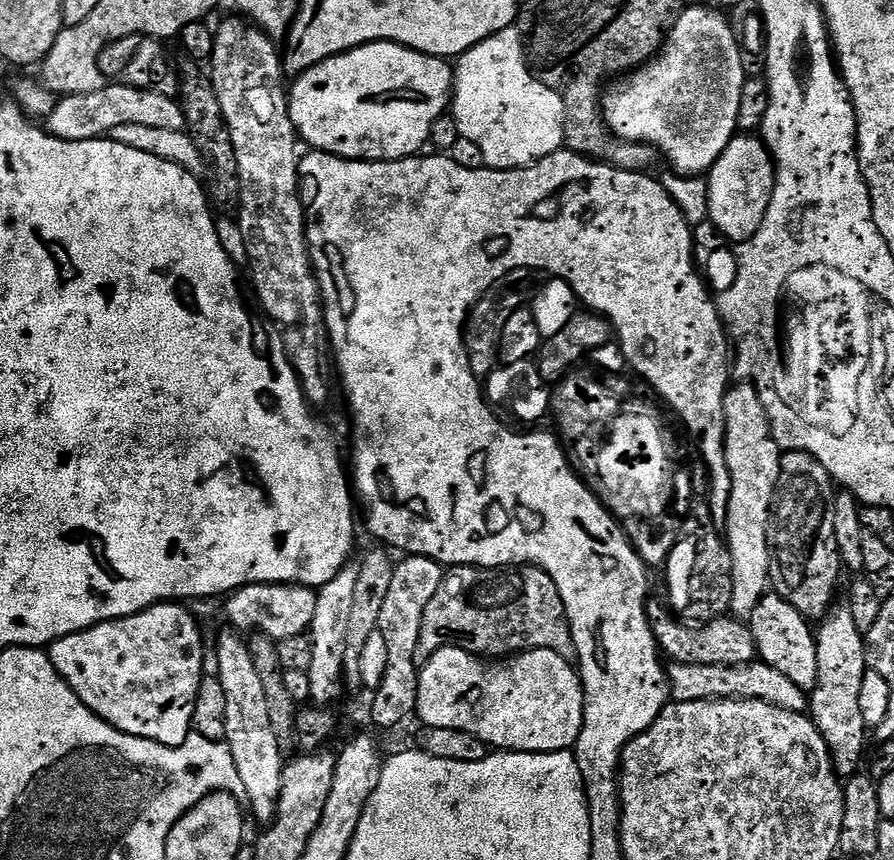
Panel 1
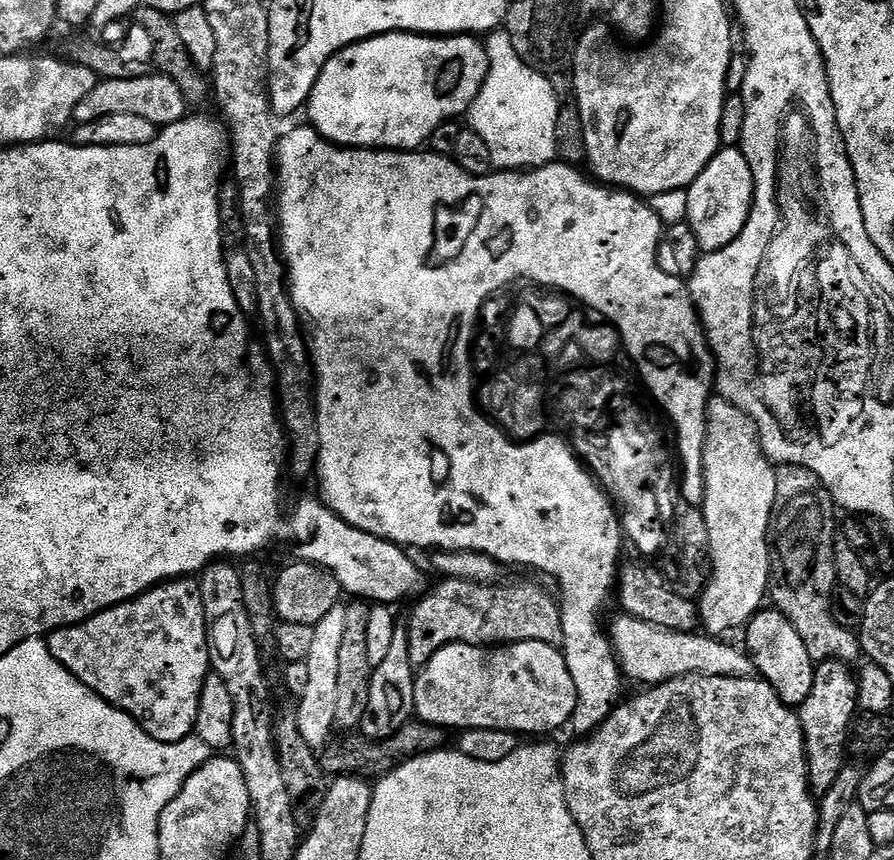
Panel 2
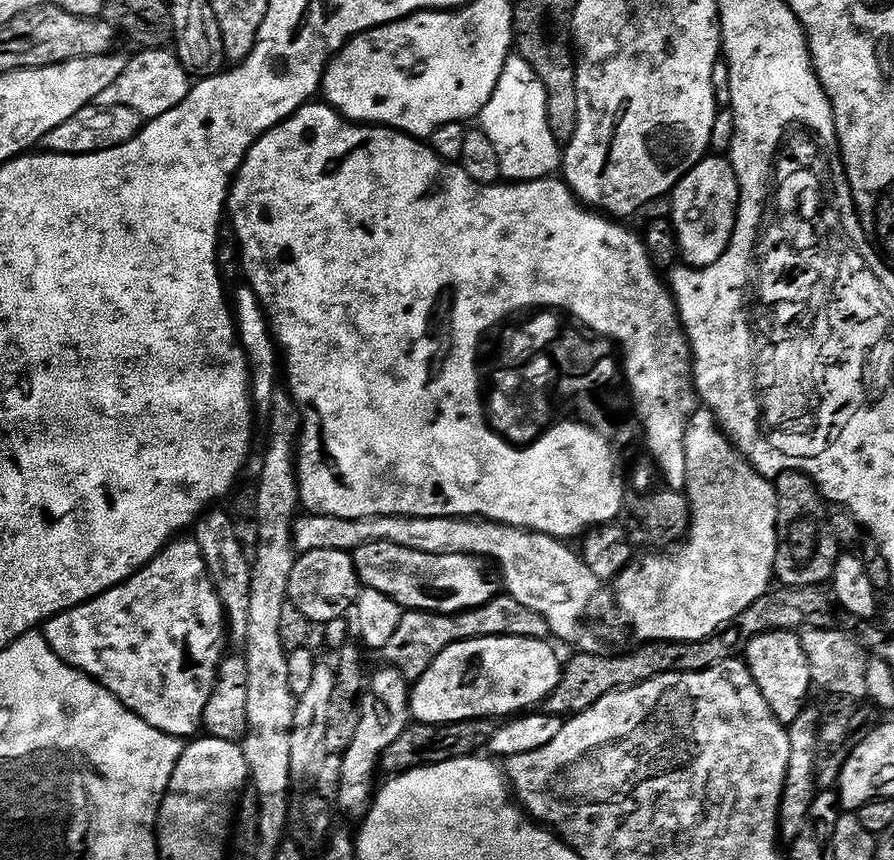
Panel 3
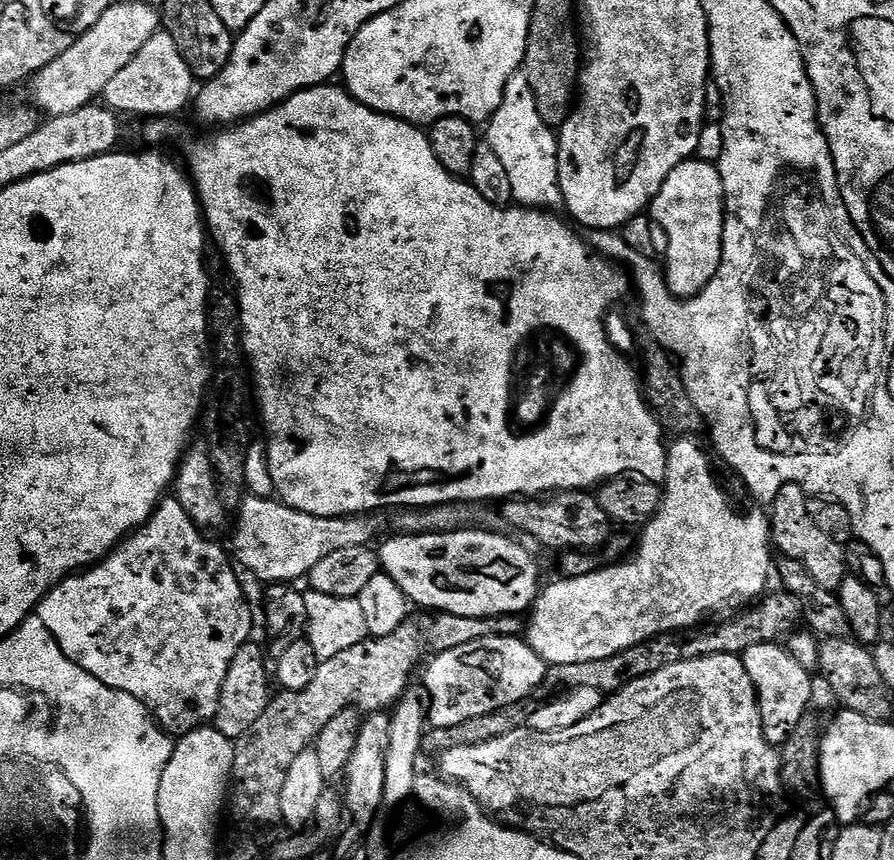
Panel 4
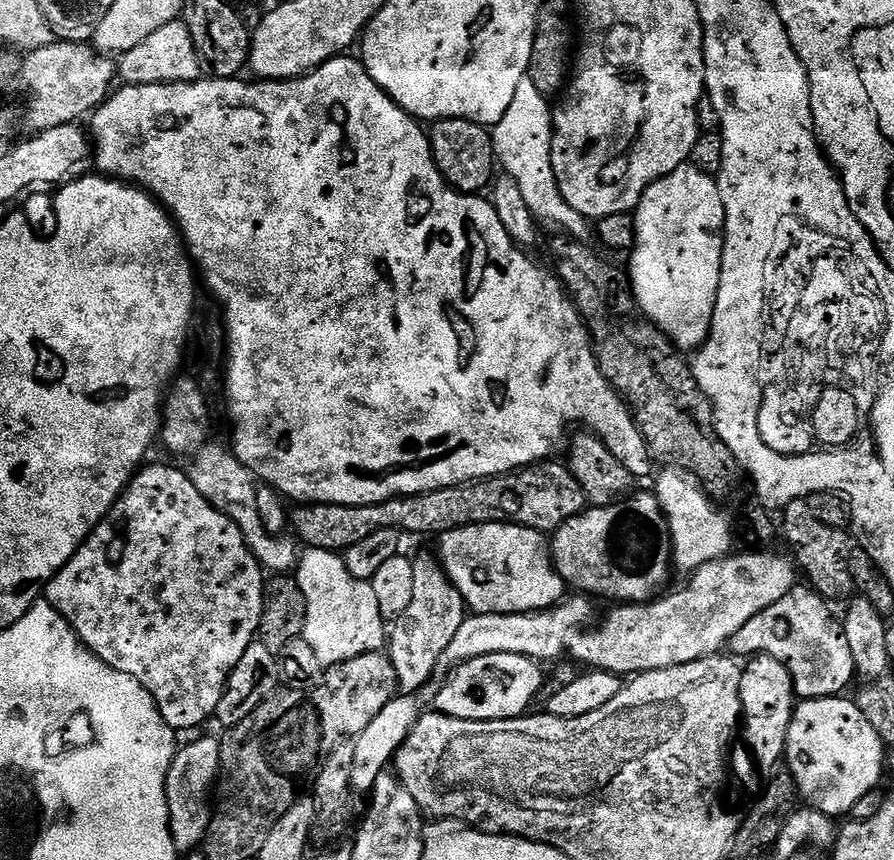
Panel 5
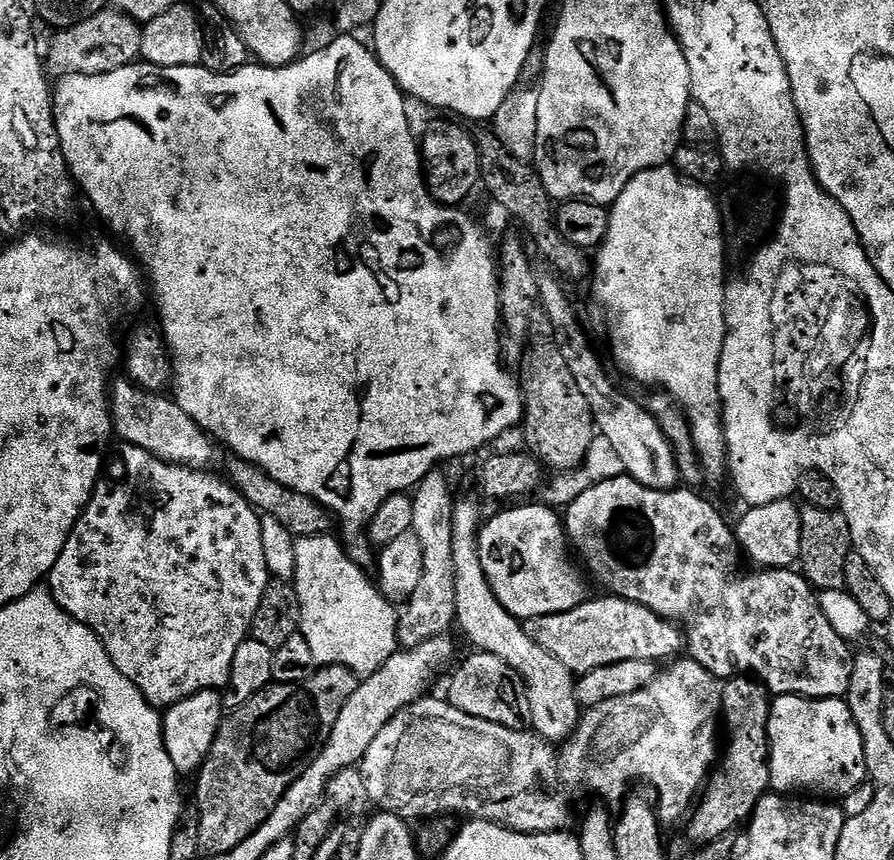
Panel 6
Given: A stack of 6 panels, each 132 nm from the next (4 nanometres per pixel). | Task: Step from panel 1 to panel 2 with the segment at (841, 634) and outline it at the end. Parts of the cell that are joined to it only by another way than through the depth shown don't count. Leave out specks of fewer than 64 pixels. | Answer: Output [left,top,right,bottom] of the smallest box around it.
[798,660,860,797]

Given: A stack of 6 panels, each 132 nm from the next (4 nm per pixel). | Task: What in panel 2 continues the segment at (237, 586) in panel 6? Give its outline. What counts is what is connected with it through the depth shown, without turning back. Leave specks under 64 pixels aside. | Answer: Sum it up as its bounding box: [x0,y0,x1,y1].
[46,578,212,744]

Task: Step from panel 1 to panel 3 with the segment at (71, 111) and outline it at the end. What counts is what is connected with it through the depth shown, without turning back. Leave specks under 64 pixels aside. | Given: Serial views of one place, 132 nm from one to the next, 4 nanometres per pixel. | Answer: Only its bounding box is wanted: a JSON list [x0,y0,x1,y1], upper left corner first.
[95,48,190,121]

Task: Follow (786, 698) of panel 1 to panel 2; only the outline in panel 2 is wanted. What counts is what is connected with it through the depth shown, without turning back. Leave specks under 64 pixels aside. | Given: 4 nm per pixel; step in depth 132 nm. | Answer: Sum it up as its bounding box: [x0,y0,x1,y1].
[610,614,752,686]

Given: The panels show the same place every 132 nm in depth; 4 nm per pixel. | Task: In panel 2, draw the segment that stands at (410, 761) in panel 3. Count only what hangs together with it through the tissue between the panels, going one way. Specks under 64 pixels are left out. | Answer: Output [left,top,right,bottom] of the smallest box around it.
[319,718,445,778]

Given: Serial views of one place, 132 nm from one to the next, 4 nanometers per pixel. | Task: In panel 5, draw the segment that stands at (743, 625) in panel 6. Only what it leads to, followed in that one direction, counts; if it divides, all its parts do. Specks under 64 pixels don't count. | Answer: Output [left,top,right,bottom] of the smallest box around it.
[550,491,856,700]

